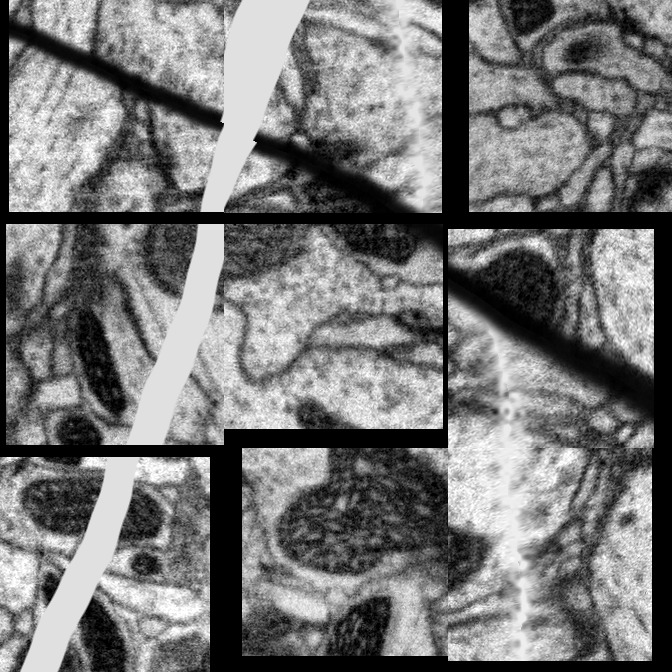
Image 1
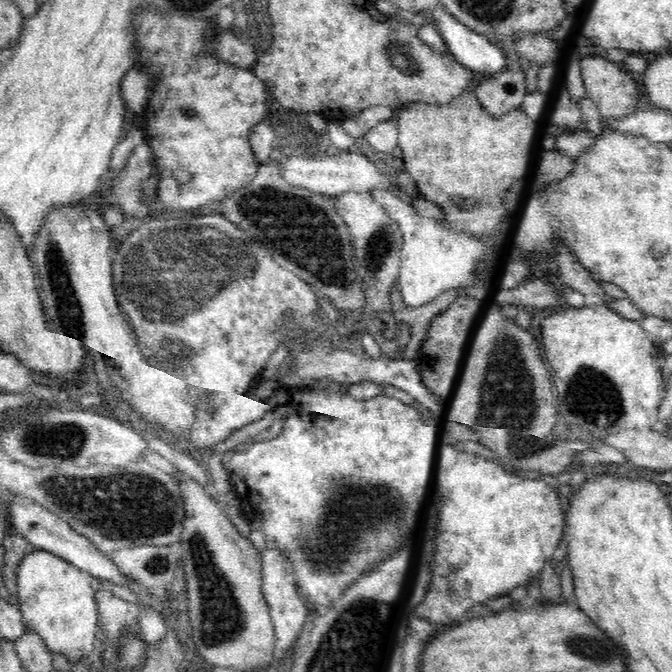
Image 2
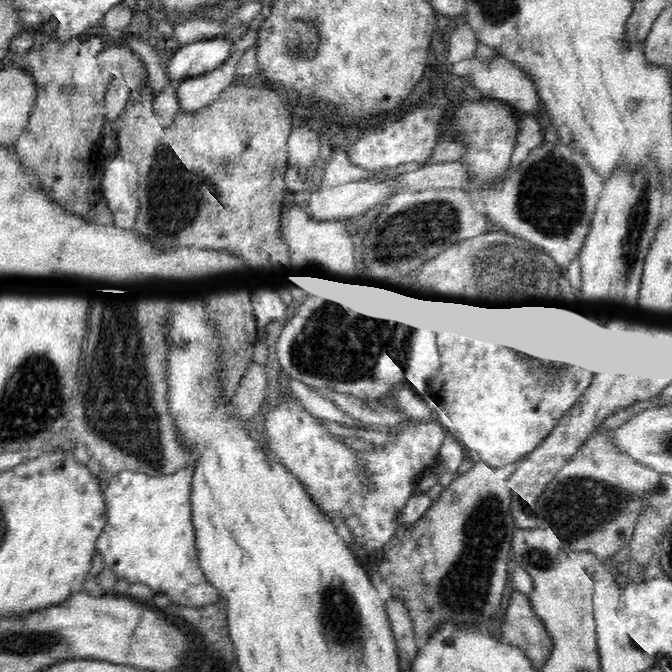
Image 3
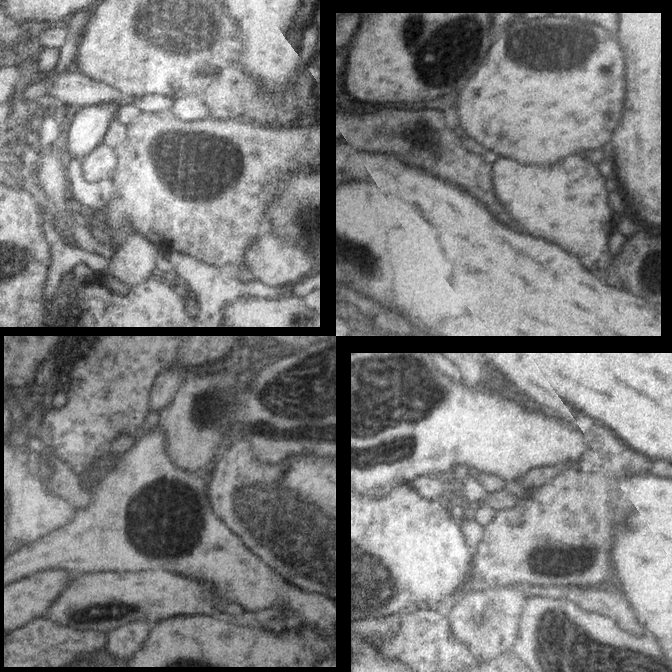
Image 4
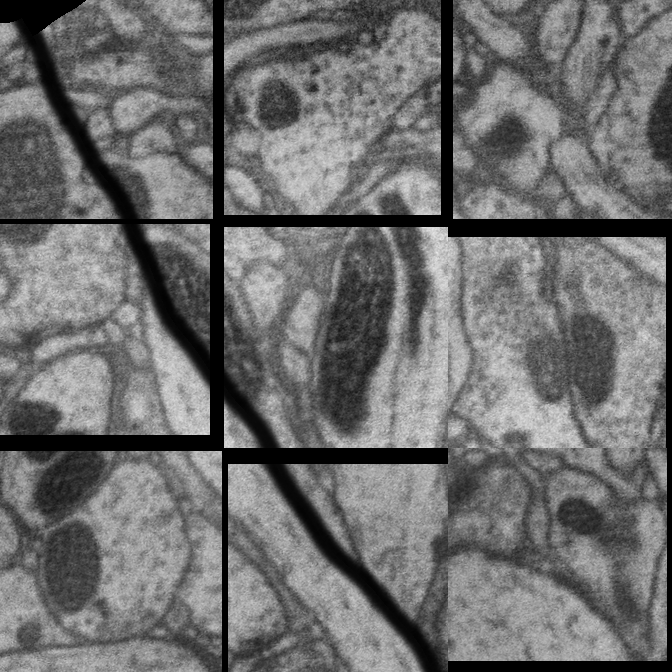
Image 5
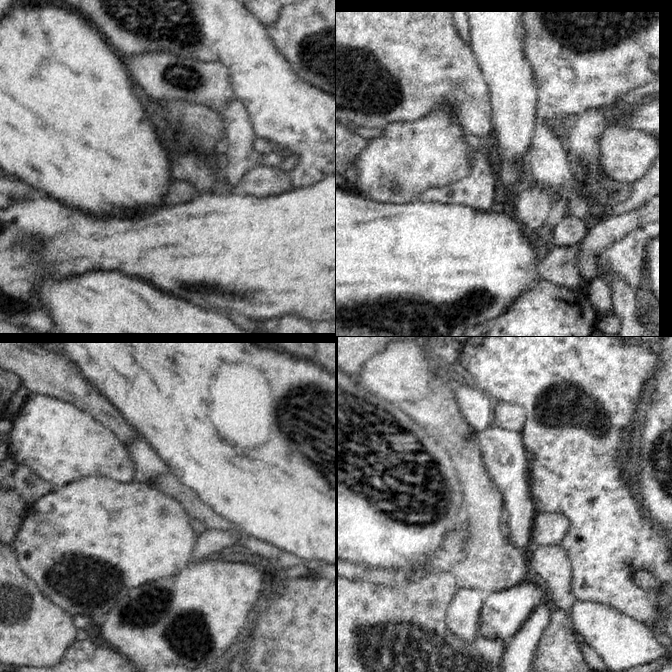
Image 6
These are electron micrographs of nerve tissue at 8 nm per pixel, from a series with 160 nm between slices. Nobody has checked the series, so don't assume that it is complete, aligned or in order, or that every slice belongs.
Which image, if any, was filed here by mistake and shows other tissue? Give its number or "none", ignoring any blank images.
none

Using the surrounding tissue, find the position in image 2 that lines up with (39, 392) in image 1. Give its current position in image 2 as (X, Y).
(60, 405)

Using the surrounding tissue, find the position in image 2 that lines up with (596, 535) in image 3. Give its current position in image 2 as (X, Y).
(108, 526)

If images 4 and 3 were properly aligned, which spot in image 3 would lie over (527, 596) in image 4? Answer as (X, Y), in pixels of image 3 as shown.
(520, 525)

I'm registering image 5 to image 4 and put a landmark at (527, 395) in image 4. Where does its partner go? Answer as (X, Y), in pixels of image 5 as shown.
(348, 533)

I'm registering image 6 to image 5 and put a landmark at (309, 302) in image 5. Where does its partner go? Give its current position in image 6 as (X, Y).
(381, 352)

